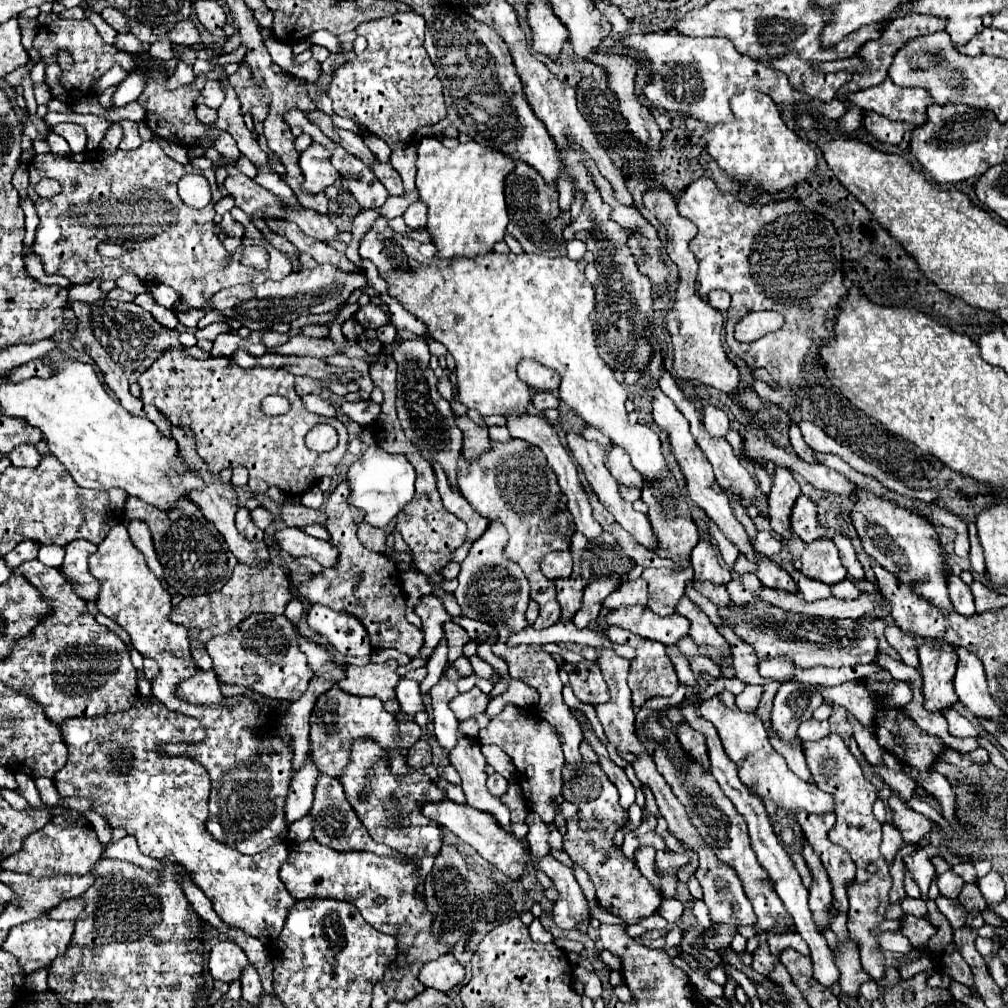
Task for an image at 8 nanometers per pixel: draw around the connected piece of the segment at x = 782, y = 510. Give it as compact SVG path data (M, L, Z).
M775 468L773 486L767 500L771 504L771 528L785 540L793 536L789 530L789 516L799 494L801 490L799 484L793 480L793 474L787 468Z

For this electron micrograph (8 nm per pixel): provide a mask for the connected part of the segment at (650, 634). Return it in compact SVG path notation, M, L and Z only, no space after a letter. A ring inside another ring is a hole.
M621 606L621 610L613 610L605 616L607 624L621 626L639 634L643 638L651 638L663 644L677 644L683 636L689 634L689 620L673 614L673 618L659 618L649 608L643 606Z

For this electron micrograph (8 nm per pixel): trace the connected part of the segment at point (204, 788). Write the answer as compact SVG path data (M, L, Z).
M145 696L139 698L127 712L117 712L115 716L107 716L107 718L67 718L67 722L63 722L59 728L63 742L69 748L65 766L53 776L59 796L91 798L93 810L103 818L107 818L111 828L123 828L127 830L127 834L135 836L139 850L143 854L185 866L187 874L213 902L217 916L227 926L239 928L261 942L271 940L269 944L275 944L275 938L281 934L289 908L293 908L297 902L295 898L291 898L291 894L287 894L279 878L279 870L289 856L287 844L281 842L255 856L247 856L237 850L231 850L229 846L215 842L211 834L205 832L205 822L209 814L209 792L211 792L207 770L195 758L183 754L161 756L157 752L161 744L203 742L207 732L203 730L199 720L181 712L167 710L167 706L161 704L155 696Z

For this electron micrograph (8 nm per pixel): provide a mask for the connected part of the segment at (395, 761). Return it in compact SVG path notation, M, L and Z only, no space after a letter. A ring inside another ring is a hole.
M333 686L323 696L317 698L309 722L311 722L311 762L317 766L319 774L341 778L351 758L351 746L359 738L373 740L385 750L385 760L389 764L387 768L391 774L403 776L405 772L409 772L401 748L401 732L397 728L397 720L395 716L383 710L383 704L377 698L359 698L343 694L343 690Z

